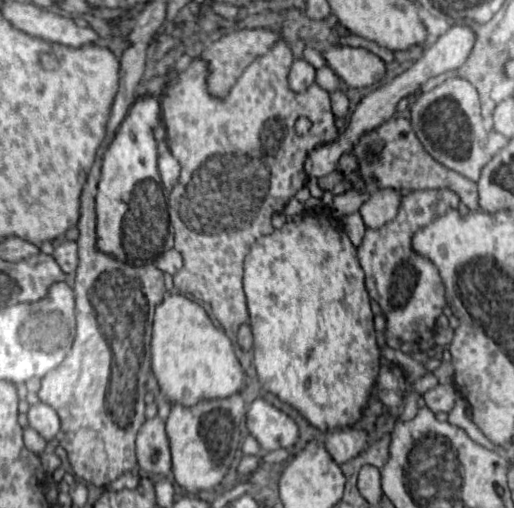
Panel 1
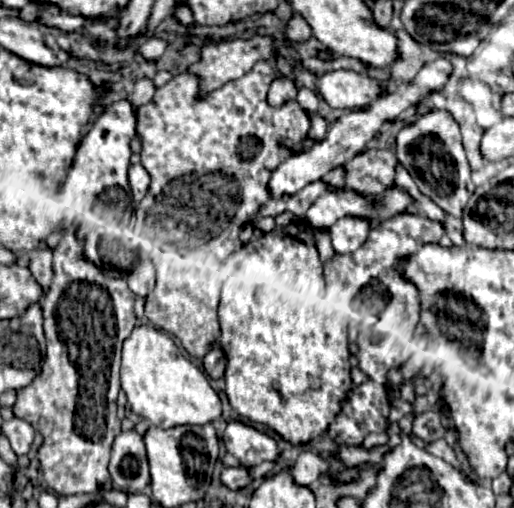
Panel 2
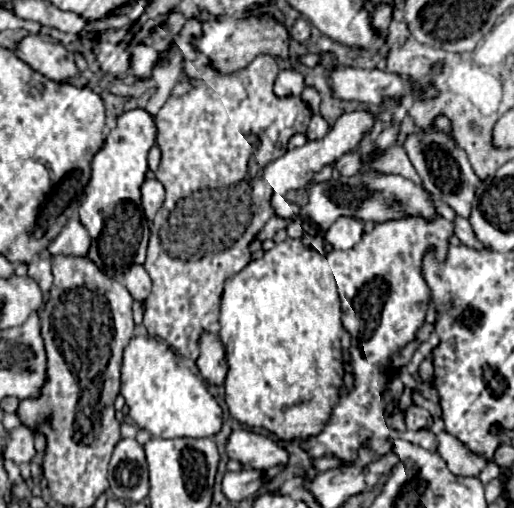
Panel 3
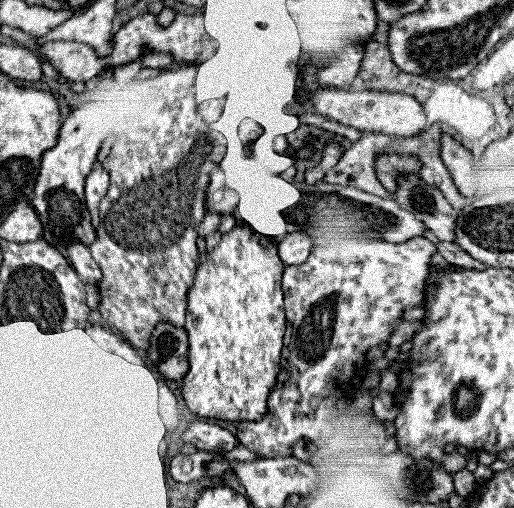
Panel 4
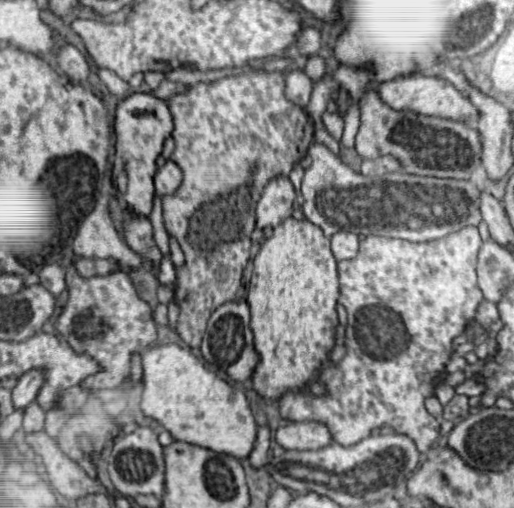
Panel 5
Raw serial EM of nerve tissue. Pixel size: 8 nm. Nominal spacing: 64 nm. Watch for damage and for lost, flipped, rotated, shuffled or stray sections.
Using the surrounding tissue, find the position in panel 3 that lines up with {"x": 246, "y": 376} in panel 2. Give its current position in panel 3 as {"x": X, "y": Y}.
{"x": 243, "y": 381}

